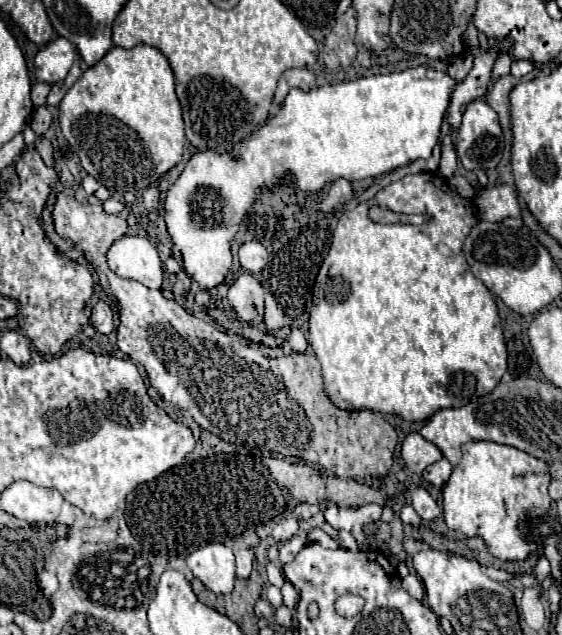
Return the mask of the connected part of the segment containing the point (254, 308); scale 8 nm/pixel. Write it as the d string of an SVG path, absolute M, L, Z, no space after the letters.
M247 271L239 273L233 285L227 293L229 305L235 309L241 321L249 325L261 325L263 323L263 287L261 283Z

